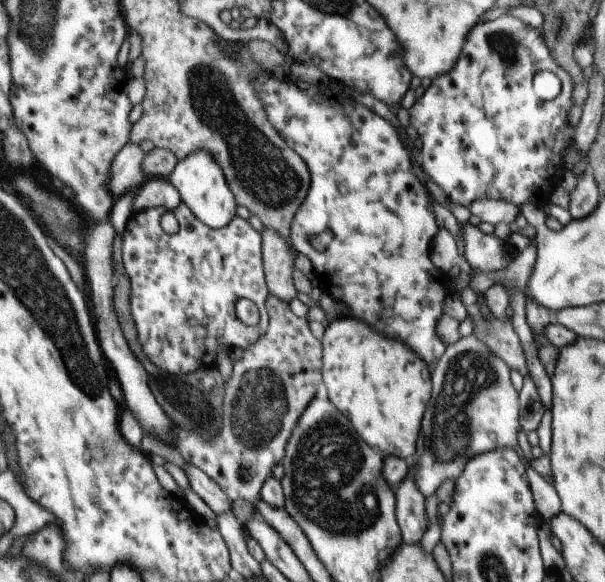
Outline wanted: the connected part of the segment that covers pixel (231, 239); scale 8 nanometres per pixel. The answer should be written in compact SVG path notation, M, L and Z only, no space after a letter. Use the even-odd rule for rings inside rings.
M184 201L172 211L179 222L179 230L175 234L168 234L160 225L160 218L167 211L167 208L155 207L136 212L128 220L122 236L122 258L131 282L129 303L138 328L138 338L146 356L170 374L217 368L216 356L220 350L246 350L268 330L269 314L265 302L270 292L263 269L261 234L248 223L248 219L238 215L226 226L213 229L194 216ZM240 298L249 298L259 308L260 321L257 326L246 326L236 317L236 301Z

